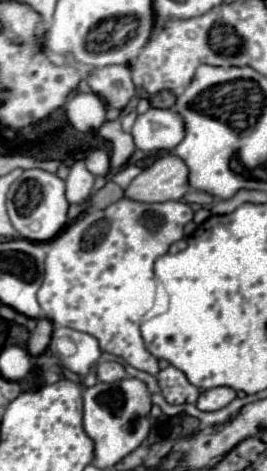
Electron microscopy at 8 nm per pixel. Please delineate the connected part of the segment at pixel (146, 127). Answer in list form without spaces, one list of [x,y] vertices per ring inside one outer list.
[[[150,108],[138,116],[132,128],[134,144],[142,152],[174,150],[184,140],[184,120],[176,110]]]

